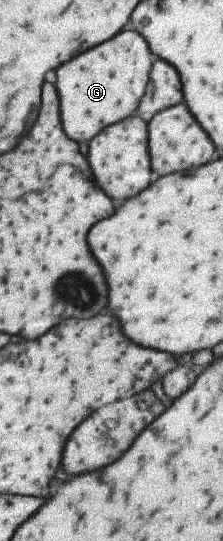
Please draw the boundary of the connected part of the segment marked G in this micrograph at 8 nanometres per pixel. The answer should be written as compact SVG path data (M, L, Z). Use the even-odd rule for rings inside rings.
M123 30L107 42L83 52L55 70L59 92L59 116L65 134L75 142L89 142L101 130L131 117L146 90L151 70L151 52L133 30Z

